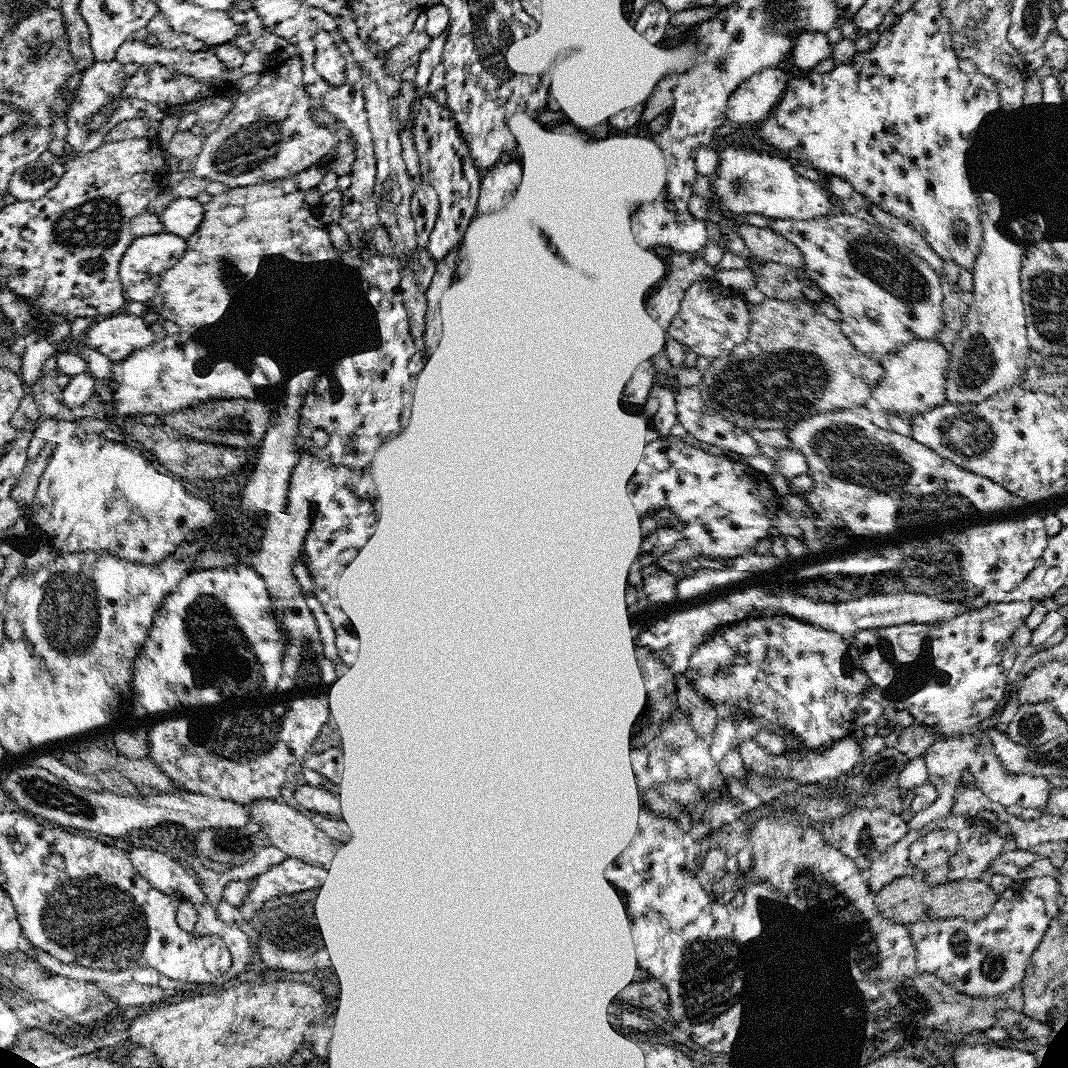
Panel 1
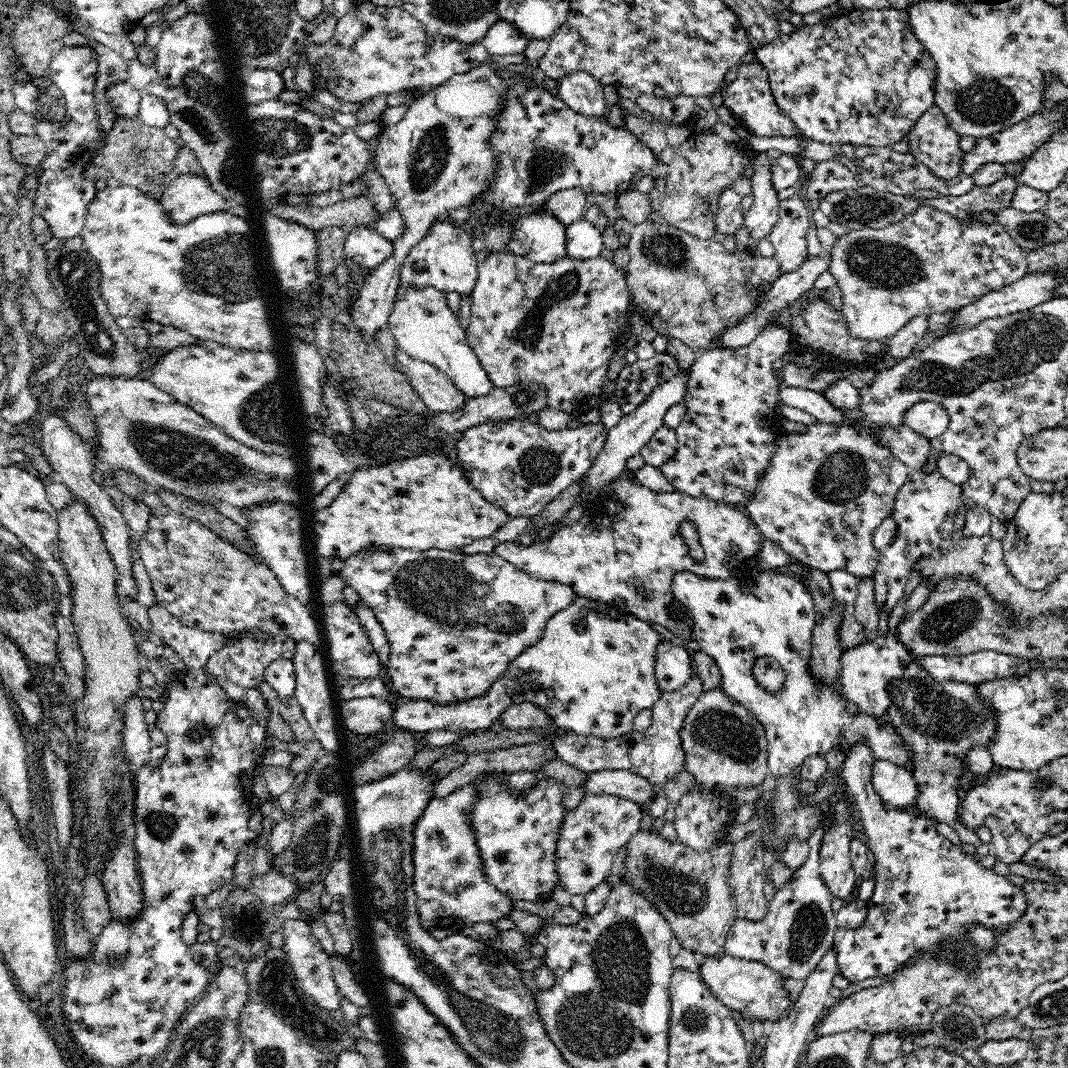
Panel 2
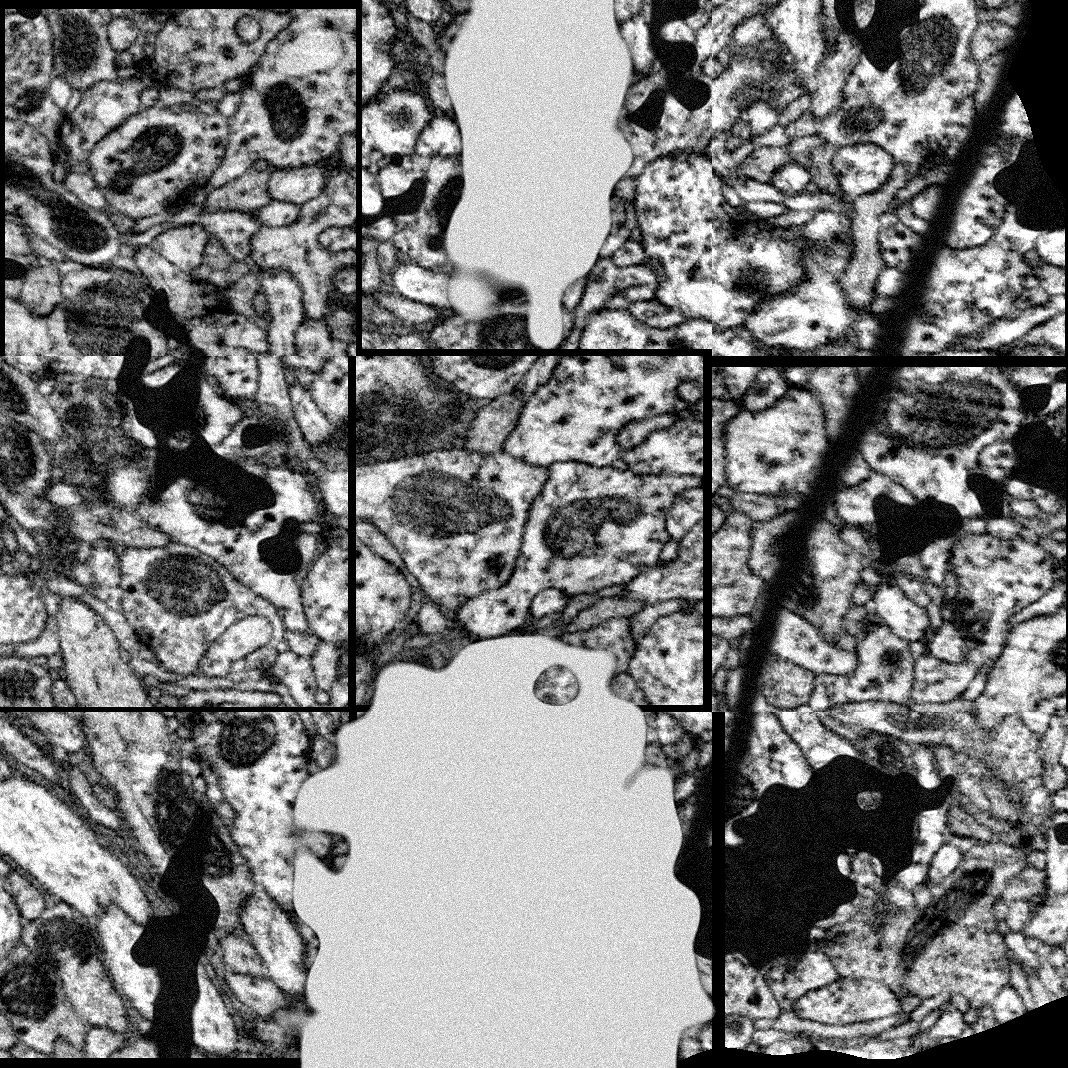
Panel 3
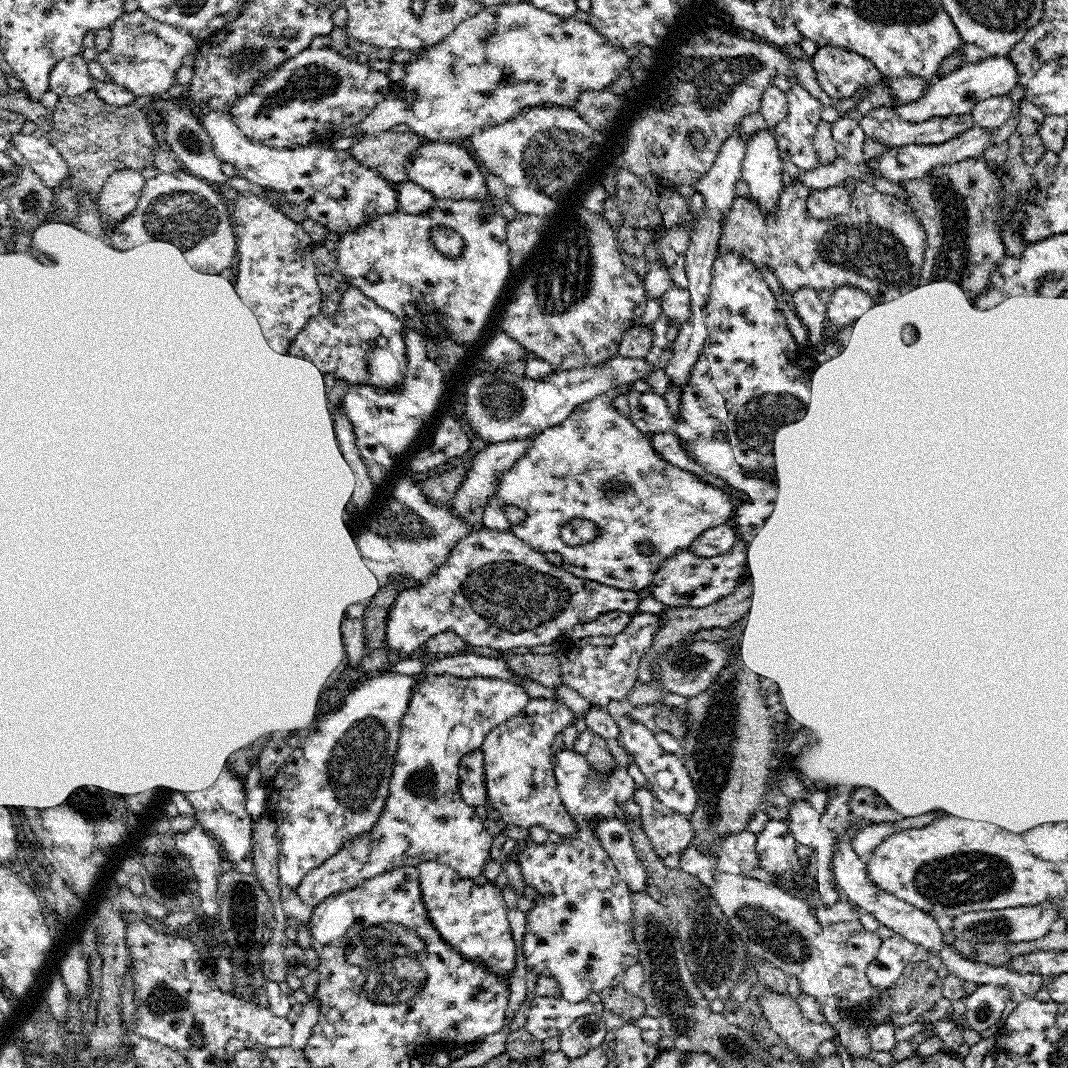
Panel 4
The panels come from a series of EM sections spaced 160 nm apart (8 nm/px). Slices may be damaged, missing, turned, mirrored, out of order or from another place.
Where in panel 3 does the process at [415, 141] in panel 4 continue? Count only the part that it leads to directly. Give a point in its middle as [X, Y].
[249, 192]

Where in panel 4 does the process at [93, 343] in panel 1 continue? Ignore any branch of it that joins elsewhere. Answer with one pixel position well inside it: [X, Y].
[460, 302]

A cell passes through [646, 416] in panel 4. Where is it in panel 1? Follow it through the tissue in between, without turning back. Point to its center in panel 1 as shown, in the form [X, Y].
[425, 204]

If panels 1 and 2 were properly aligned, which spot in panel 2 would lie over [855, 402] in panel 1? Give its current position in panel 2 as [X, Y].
[676, 940]

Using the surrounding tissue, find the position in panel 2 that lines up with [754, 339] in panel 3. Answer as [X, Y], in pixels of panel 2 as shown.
[764, 533]

